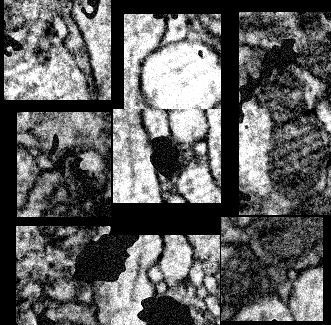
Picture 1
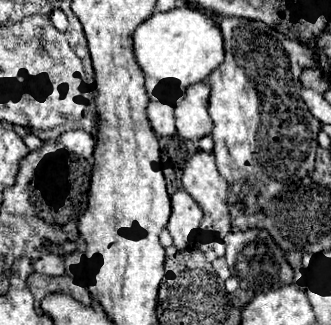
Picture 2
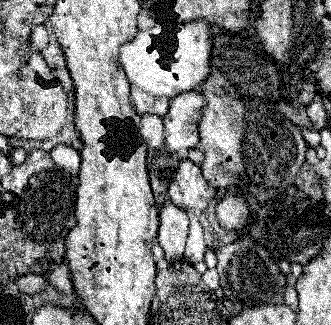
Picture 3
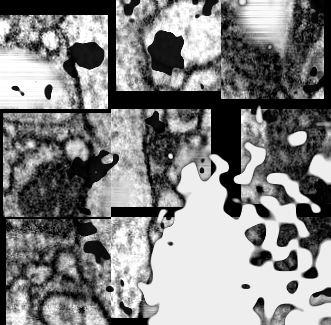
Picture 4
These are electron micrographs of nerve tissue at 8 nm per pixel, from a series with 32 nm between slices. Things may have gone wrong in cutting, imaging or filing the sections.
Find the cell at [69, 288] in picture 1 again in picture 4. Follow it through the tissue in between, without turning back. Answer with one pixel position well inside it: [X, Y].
[38, 274]

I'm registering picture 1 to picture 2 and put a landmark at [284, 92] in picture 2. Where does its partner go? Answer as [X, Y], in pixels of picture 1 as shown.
[296, 109]

